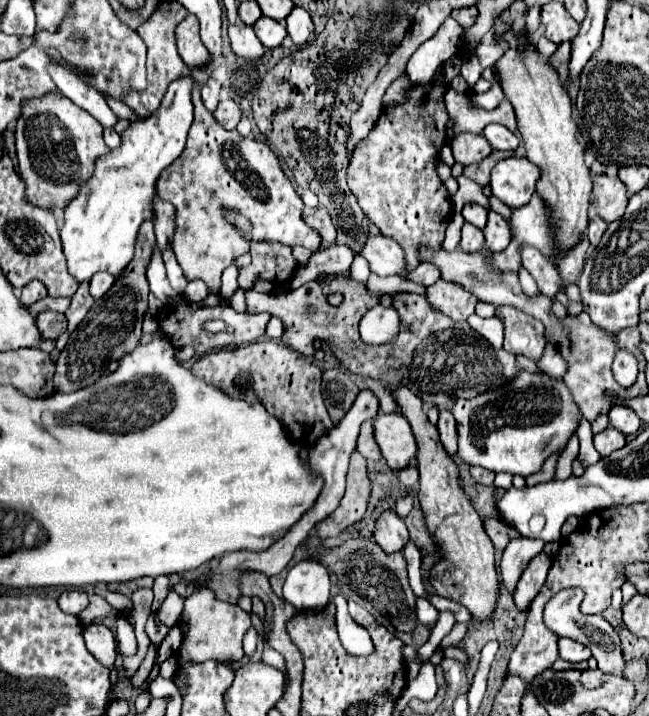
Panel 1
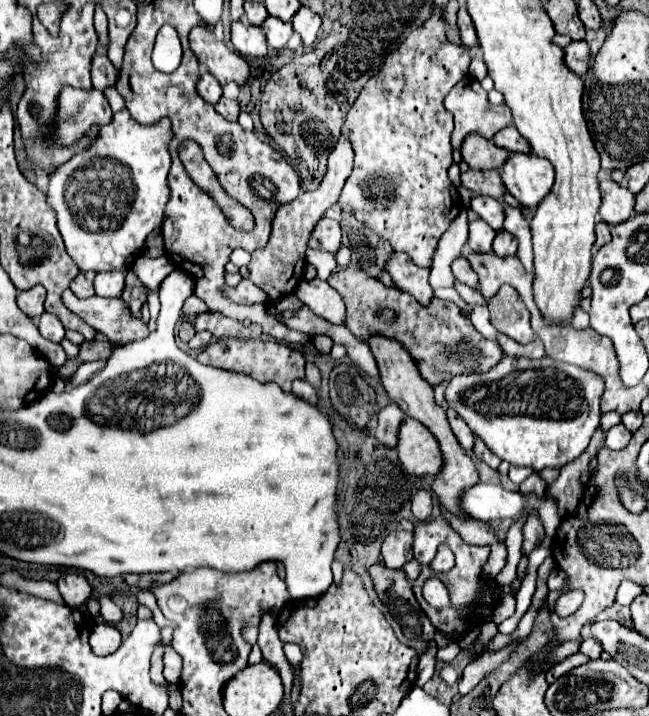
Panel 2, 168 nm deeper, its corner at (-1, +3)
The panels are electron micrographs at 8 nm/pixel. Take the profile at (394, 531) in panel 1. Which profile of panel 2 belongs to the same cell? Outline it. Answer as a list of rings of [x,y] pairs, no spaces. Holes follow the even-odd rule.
[[[404,529],[392,531],[382,543],[382,561],[390,569],[400,569],[412,559],[412,539],[414,535]]]

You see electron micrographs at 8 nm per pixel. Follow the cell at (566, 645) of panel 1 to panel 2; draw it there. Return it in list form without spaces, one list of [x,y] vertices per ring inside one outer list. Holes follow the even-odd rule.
[[[584,639],[580,643],[580,653],[584,653],[590,659],[598,659],[600,653],[602,653],[602,647],[600,647],[600,643],[596,639]]]

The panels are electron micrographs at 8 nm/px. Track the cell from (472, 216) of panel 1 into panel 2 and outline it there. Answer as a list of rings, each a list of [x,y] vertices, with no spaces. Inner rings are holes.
[[[474,195],[470,201],[470,209],[484,219],[492,229],[500,229],[502,221],[504,221],[504,211],[502,211],[502,203],[488,197],[488,195]]]

